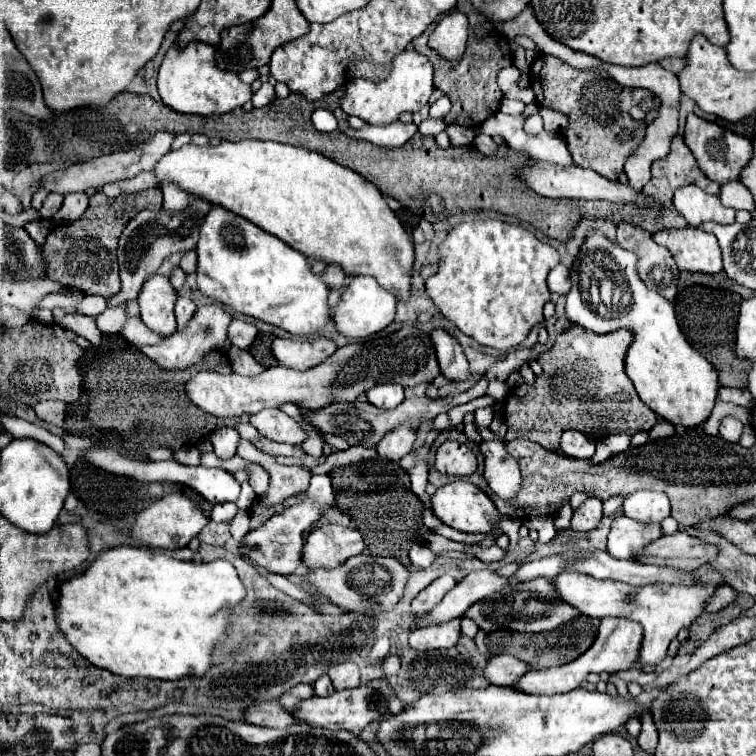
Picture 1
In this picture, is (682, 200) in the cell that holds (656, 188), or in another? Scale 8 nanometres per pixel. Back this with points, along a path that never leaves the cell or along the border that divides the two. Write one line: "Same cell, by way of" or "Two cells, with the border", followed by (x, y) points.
Two cells, with the border (672, 206), (675, 191), (687, 185), (697, 185), (703, 191), (719, 196)

